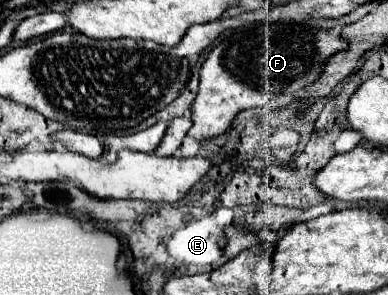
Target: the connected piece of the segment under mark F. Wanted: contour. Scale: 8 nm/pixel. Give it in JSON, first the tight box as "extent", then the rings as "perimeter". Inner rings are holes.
{"extent":[157,22,349,156],"perimeter":[[[257,22],[237,28],[231,36],[223,38],[207,56],[199,74],[199,94],[193,102],[193,126],[189,116],[175,118],[165,132],[157,156],[173,156],[181,146],[187,130],[197,140],[207,140],[223,134],[233,118],[247,108],[279,110],[297,100],[299,90],[313,84],[329,56],[345,50],[349,44],[339,34],[313,26],[297,26],[283,22]]]}

